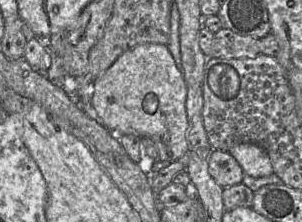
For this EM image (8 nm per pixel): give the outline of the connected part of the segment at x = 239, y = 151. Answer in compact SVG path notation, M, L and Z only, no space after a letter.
M238 144L233 146L228 153L235 158L243 172L253 178L268 177L273 174L267 153L258 145Z

